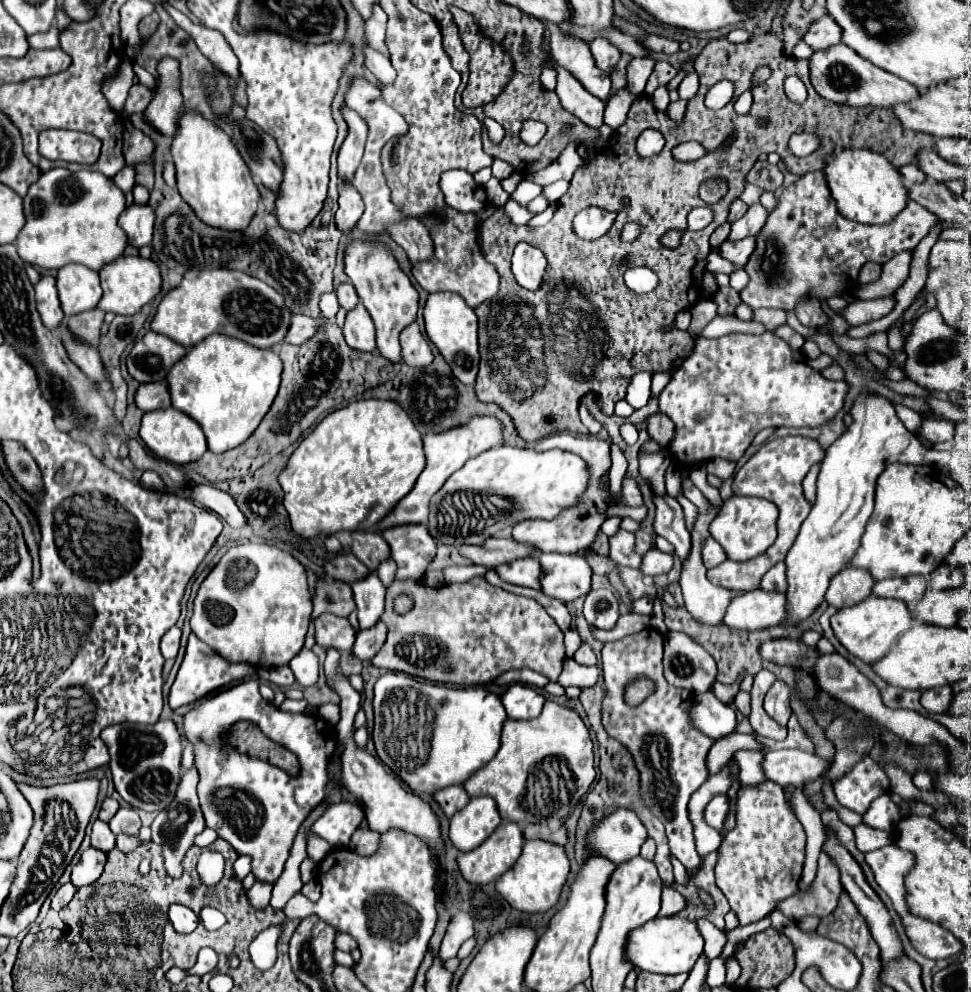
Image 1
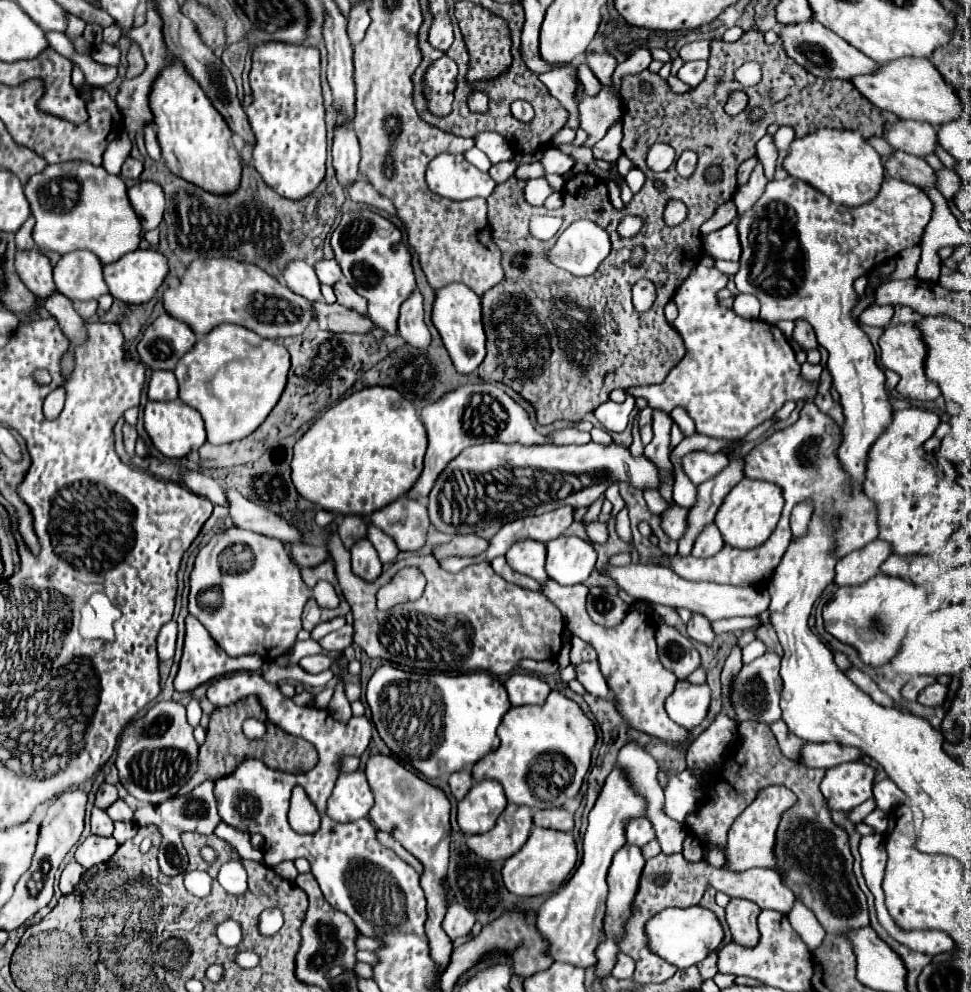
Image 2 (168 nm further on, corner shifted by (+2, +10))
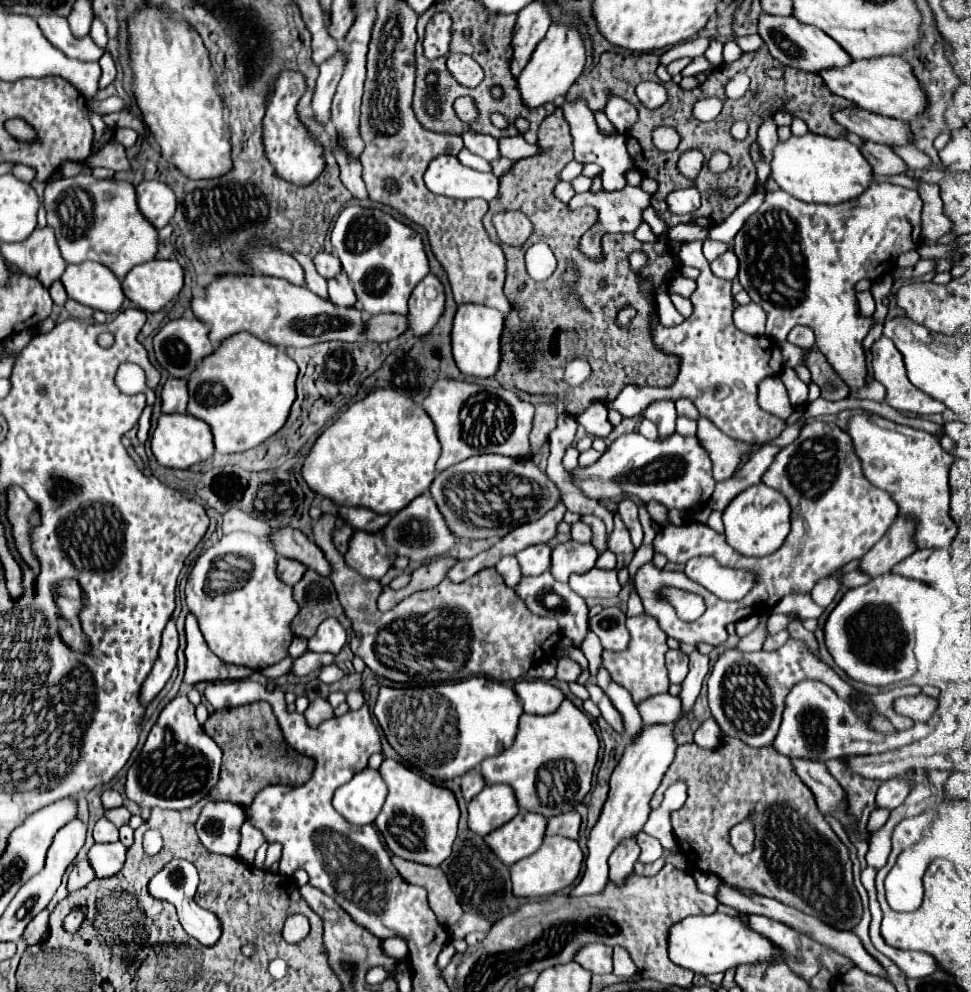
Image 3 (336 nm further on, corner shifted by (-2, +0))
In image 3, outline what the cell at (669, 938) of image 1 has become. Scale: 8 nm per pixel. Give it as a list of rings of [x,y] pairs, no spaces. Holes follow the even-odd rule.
[[[709,914],[709,916],[689,916],[677,922],[669,932],[669,956],[675,964],[697,972],[715,974],[741,964],[773,964],[775,960],[785,960],[785,952],[777,948],[769,938],[751,930],[737,916]]]

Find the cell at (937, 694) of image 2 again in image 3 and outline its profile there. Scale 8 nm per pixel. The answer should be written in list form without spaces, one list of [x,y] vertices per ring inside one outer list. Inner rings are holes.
[[[925,694],[905,696],[905,698],[897,698],[893,702],[893,710],[901,716],[911,718],[913,722],[927,722],[933,716],[935,708],[937,708],[937,700],[929,698]]]

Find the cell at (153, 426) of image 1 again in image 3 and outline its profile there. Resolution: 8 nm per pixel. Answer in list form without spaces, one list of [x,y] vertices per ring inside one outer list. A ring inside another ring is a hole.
[[[161,414],[159,424],[151,436],[151,450],[161,466],[169,468],[189,468],[197,462],[211,458],[215,446],[209,424],[191,414]]]

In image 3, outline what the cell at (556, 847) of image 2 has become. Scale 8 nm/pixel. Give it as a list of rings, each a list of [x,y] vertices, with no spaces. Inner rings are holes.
[[[545,836],[541,848],[515,862],[511,866],[511,882],[513,882],[513,894],[523,896],[523,898],[537,898],[537,896],[549,896],[555,894],[575,882],[579,876],[583,862],[583,852],[575,840],[569,840],[565,836]]]

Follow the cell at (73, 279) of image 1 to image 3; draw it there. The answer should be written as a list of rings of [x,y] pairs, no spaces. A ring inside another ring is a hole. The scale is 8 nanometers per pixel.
[[[99,262],[69,264],[61,276],[67,296],[101,312],[117,312],[125,300],[121,280]]]

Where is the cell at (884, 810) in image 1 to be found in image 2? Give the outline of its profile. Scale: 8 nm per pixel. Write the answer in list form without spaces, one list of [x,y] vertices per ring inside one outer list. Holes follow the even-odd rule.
[[[885,778],[873,786],[873,796],[875,796],[877,808],[883,812],[889,812],[891,808],[905,802],[905,794],[901,794],[901,790],[889,778]]]

